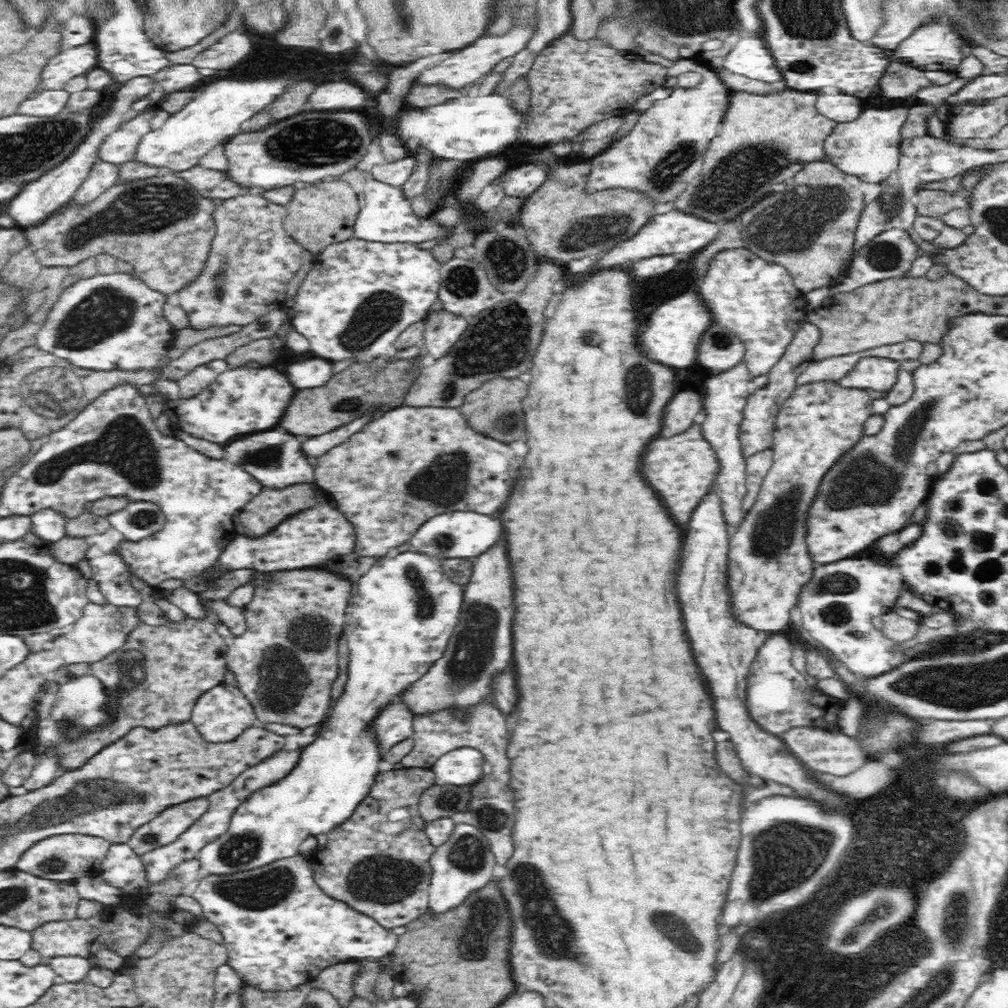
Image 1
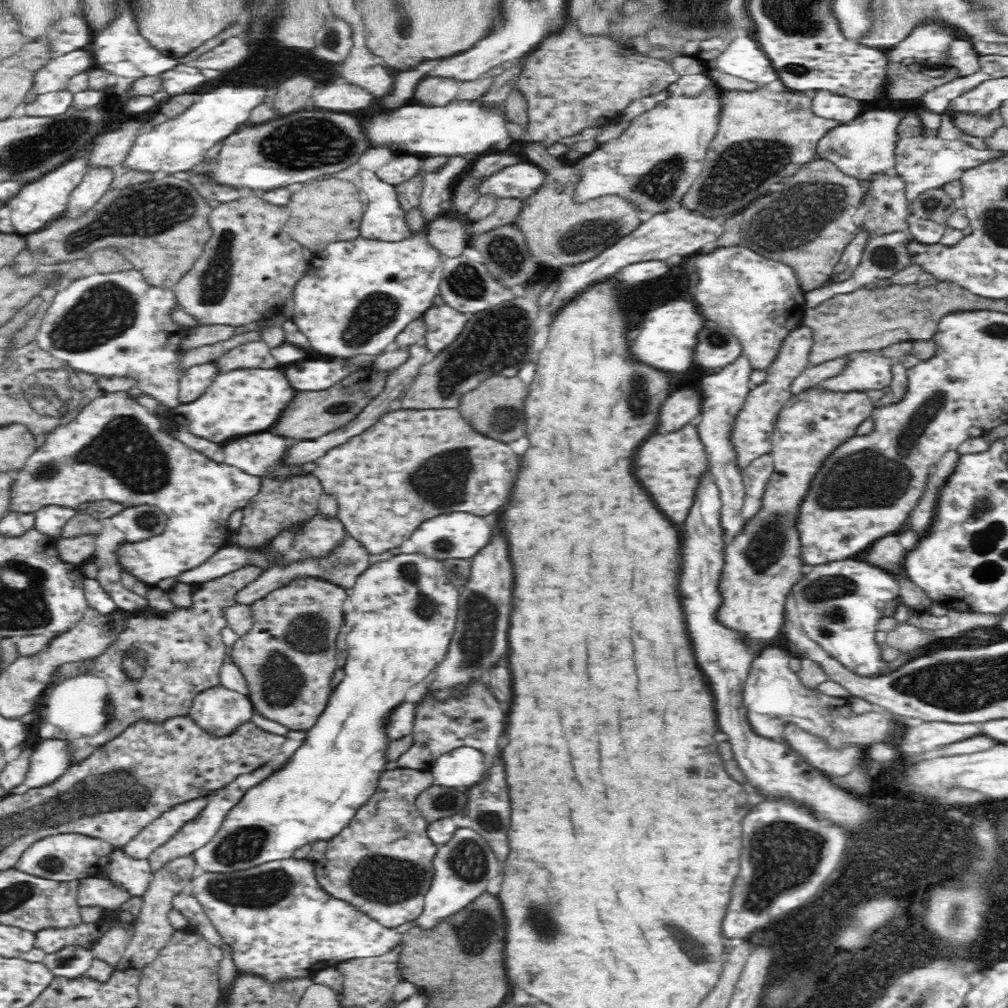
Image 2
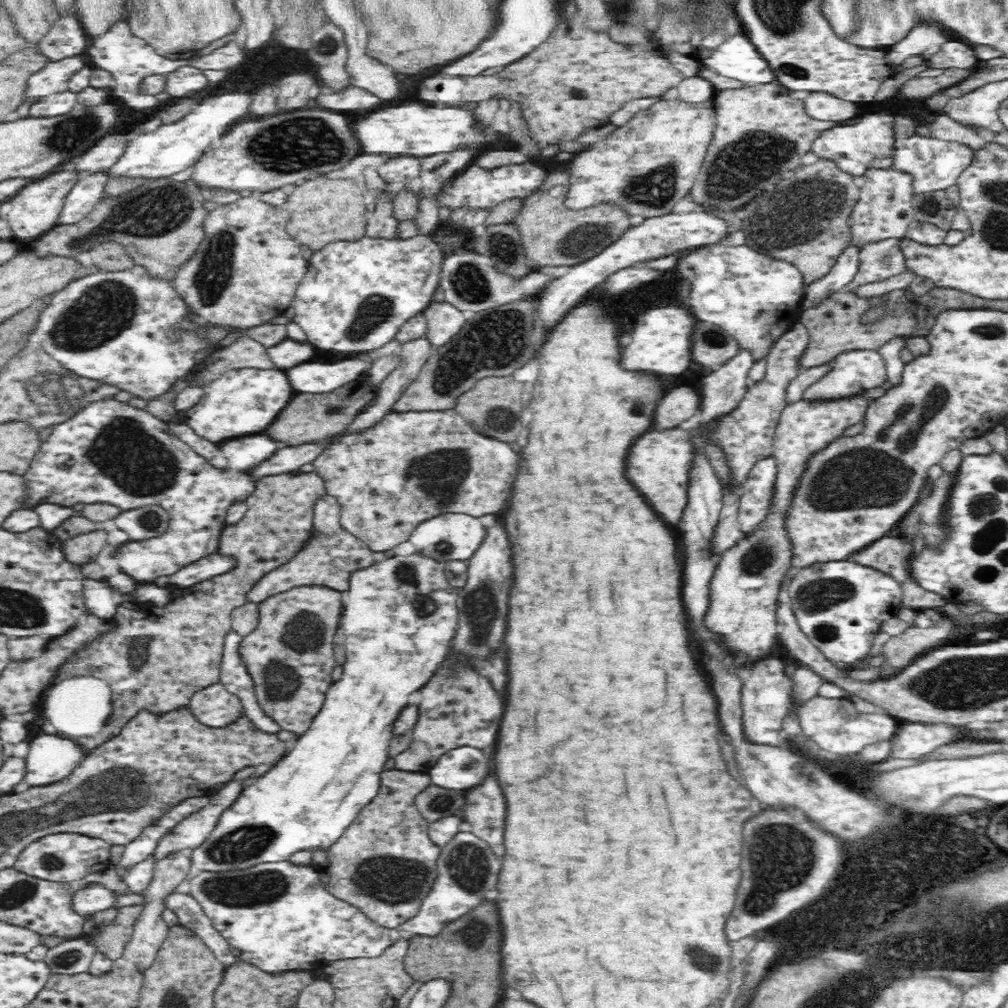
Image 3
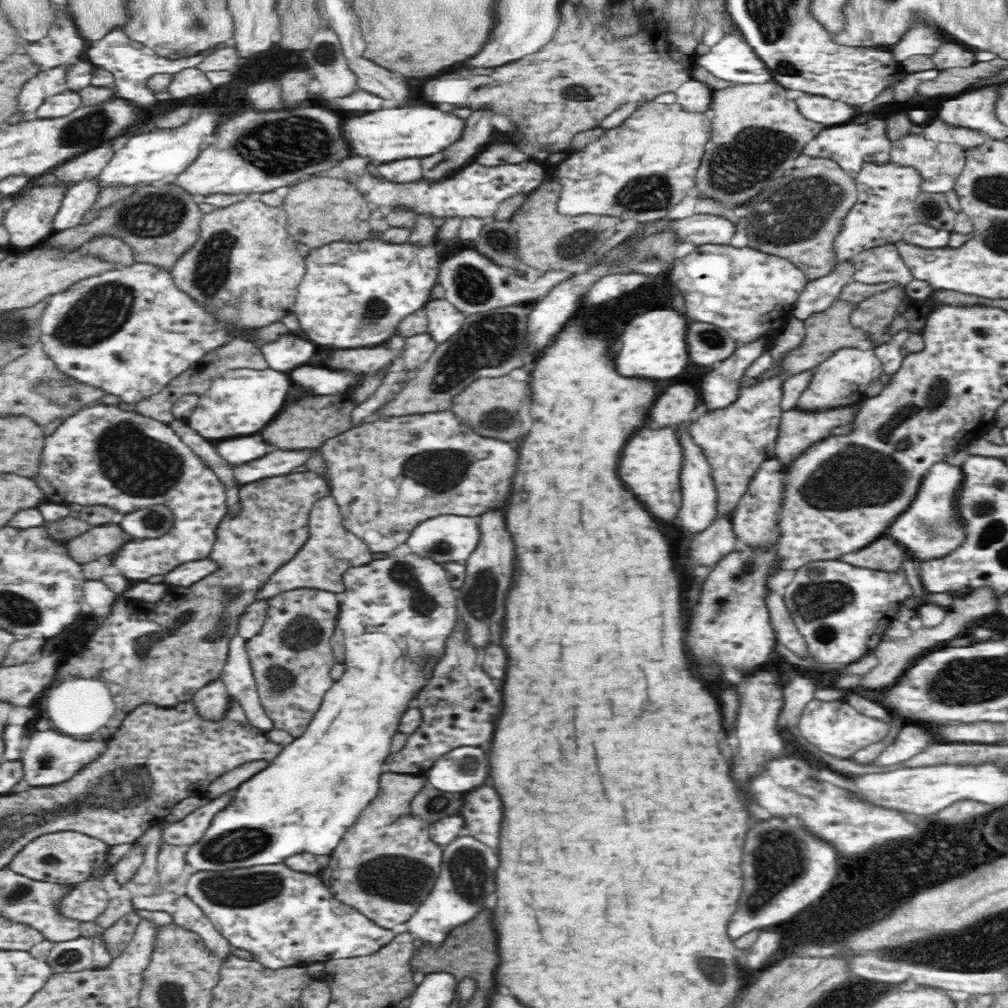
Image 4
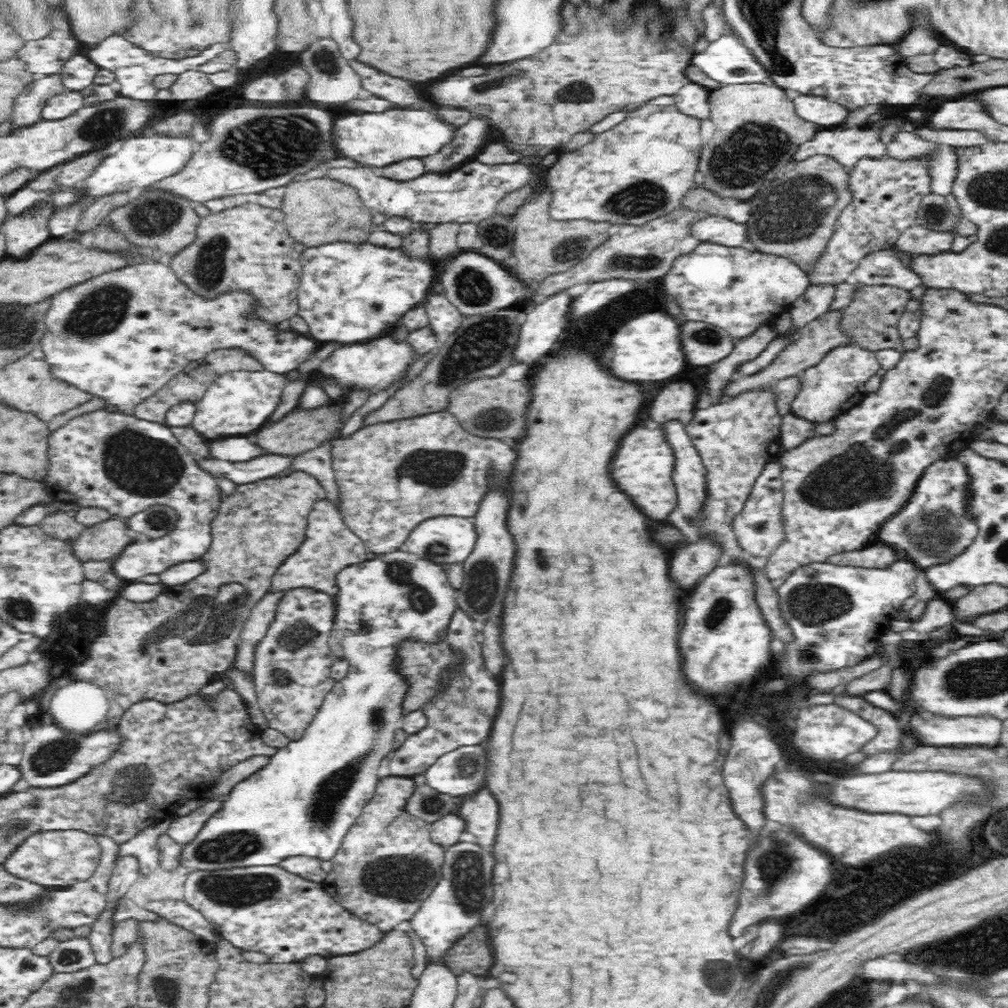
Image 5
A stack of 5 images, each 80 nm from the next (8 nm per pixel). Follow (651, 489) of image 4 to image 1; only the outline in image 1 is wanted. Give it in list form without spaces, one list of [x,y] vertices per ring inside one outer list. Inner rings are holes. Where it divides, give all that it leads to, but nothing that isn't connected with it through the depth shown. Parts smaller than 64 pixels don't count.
[[[692,423],[690,428],[682,434],[670,438],[656,438],[652,440],[642,456],[642,476],[654,488],[656,496],[664,500],[668,514],[676,522],[688,522],[692,511],[701,501],[707,490],[714,486],[718,463],[710,444],[703,439],[700,424]]]

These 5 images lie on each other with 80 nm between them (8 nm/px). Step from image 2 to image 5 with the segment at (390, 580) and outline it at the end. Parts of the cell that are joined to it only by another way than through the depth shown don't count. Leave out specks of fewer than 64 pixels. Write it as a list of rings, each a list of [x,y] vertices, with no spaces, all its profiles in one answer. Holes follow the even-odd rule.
[[[403,551],[392,552],[392,554],[378,556],[378,558],[359,563],[350,561],[340,572],[335,574],[335,578],[338,594],[334,596],[335,615],[333,624],[336,629],[346,632],[344,640],[340,641],[341,651],[344,648],[344,658],[350,662],[348,676],[344,680],[336,682],[336,686],[326,695],[318,715],[314,716],[314,720],[306,729],[302,740],[298,740],[298,742],[290,741],[286,747],[276,749],[275,753],[270,757],[270,762],[264,768],[236,784],[224,798],[221,798],[220,810],[214,812],[203,824],[202,830],[190,842],[183,845],[178,857],[178,865],[190,868],[190,870],[224,870],[238,867],[276,866],[279,862],[291,856],[309,856],[310,858],[322,860],[322,862],[331,861],[336,852],[338,852],[340,844],[342,844],[342,838],[353,827],[354,820],[362,814],[362,808],[365,807],[364,804],[374,796],[376,785],[378,785],[380,780],[377,775],[380,761],[393,750],[395,732],[398,729],[402,729],[403,726],[402,697],[406,692],[407,686],[402,677],[394,670],[395,648],[402,640],[416,638],[417,640],[430,642],[436,640],[442,631],[446,631],[450,617],[457,607],[454,600],[454,588],[448,584],[446,573],[444,573],[439,564],[428,559],[422,560],[422,558],[414,556],[414,554],[406,554]]]

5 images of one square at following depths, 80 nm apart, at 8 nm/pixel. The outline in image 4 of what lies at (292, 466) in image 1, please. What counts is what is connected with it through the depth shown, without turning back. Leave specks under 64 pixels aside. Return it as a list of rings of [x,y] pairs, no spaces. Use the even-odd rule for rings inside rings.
[[[244,436],[244,438],[230,438],[230,440],[222,440],[216,444],[216,452],[220,454],[222,460],[230,462],[230,464],[244,464],[256,458],[262,458],[268,448],[266,444],[262,444],[260,436]]]

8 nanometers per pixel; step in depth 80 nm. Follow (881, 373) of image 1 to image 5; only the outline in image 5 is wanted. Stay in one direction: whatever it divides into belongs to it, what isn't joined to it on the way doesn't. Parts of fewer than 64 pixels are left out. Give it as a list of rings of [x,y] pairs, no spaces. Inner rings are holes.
[[[838,345],[836,348],[831,348],[823,359],[818,361],[818,364],[806,368],[797,375],[799,387],[793,398],[790,413],[807,423],[831,422],[842,412],[852,408],[852,406],[846,406],[848,400],[860,394],[858,388],[862,388],[864,382],[870,376],[874,376],[880,367],[876,353],[863,349],[859,345]]]

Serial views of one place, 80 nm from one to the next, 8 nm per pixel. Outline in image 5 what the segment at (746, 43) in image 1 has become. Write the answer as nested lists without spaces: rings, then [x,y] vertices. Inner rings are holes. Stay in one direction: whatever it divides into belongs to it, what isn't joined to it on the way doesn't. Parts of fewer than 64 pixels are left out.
[[[724,34],[711,42],[704,52],[692,58],[692,64],[725,86],[770,82],[766,70],[734,34]]]

